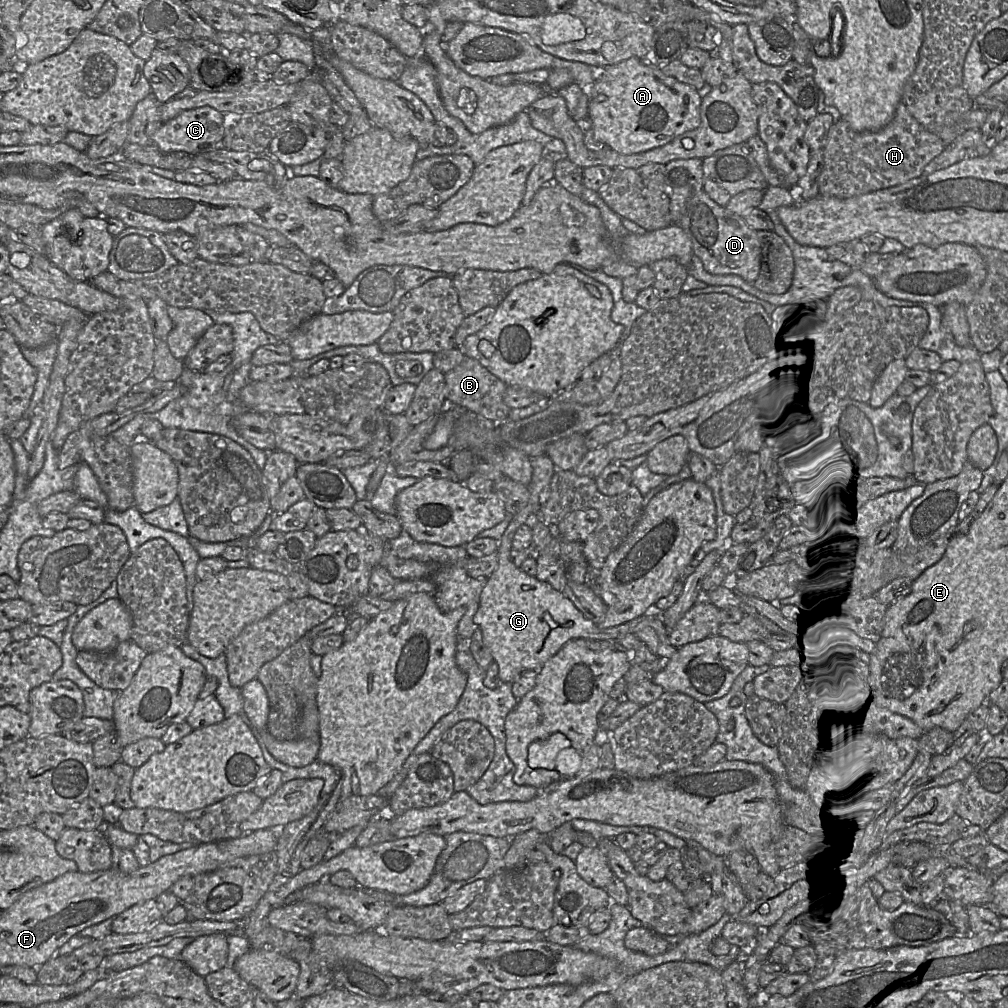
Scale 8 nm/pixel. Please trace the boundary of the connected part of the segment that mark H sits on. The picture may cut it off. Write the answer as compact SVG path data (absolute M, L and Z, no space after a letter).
M903 101L897 105L891 122L877 132L857 132L840 119L831 127L823 148L824 166L819 176L819 195L845 199L903 184L923 174L925 166L945 148L943 141L926 130L908 111Z

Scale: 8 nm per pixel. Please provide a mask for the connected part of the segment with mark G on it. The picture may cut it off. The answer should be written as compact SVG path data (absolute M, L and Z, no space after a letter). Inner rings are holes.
M546 455L530 458L533 469L531 482L527 485L530 498L527 505L515 514L506 528L498 547L498 565L494 572L487 579L487 584L482 590L479 600L479 607L474 616L475 624L481 629L484 641L492 653L492 657L499 667L499 678L502 682L513 683L518 680L521 673L525 670L538 671L542 665L553 657L566 643L574 639L590 640L617 640L626 634L635 633L635 628L645 618L645 615L635 618L624 624L601 629L590 619L586 618L567 598L563 592L555 590L549 583L538 580L536 577L529 576L517 567L511 559L513 536L517 529L527 521L539 518L539 511L545 495L548 492L552 477L556 471L553 461ZM544 613L549 613L553 622L558 625L551 628L544 618Z

